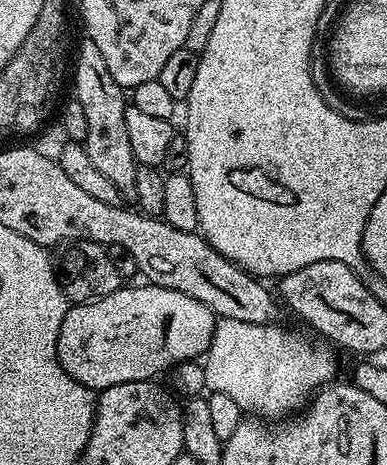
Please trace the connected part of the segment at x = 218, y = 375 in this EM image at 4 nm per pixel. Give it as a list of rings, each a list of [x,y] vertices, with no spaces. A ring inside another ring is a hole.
[[[222,318],[215,328],[209,350],[203,356],[206,387],[212,393],[231,396],[231,400],[235,400],[235,404],[239,404],[246,415],[260,416],[265,420],[281,420],[300,411],[318,390],[330,385],[338,377],[337,362],[333,359],[332,349],[324,345],[316,346],[303,335],[277,325],[247,324],[243,320]]]

